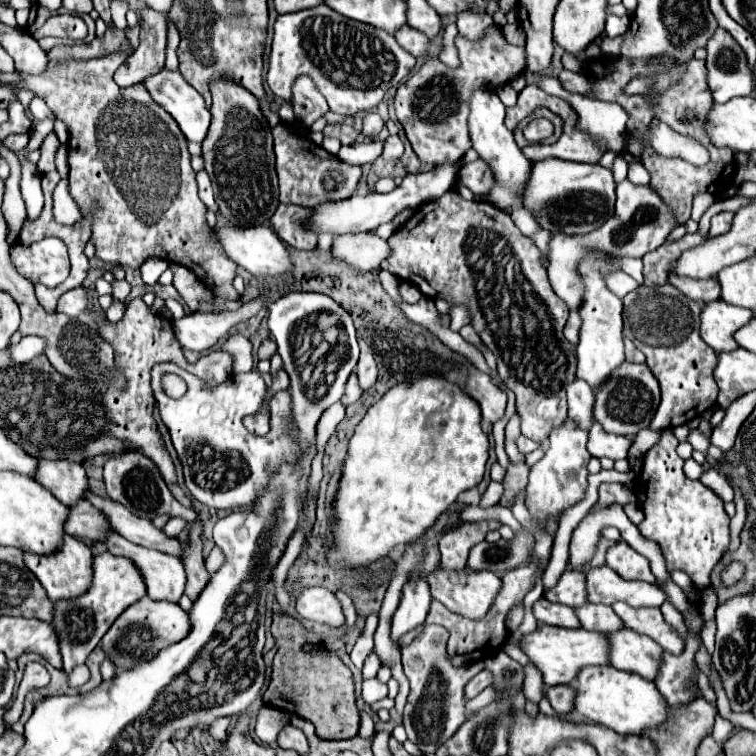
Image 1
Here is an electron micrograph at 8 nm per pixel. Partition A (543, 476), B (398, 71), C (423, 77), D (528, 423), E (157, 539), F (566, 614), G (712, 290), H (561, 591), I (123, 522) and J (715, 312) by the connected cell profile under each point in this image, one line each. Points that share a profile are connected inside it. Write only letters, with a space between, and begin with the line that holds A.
A
B
C
D
E I
F
G
H
J

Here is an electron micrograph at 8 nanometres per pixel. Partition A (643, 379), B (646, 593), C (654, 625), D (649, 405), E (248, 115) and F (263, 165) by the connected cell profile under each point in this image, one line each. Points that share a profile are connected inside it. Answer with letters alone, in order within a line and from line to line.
A D
B
C
E F

